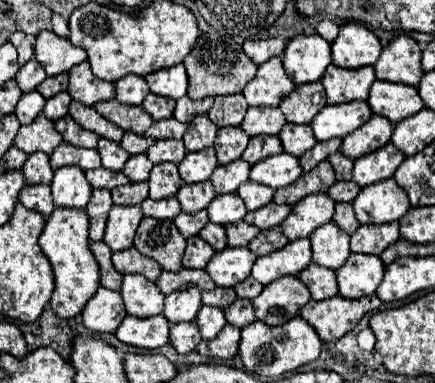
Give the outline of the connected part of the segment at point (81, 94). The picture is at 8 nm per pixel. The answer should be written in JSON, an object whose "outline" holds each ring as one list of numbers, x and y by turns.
{"outline":[[81,62,69,70,69,88,67,92,73,100,81,100,87,106,93,106,99,100,115,98,115,84,105,80,97,80,93,72,89,72,89,62]]}

